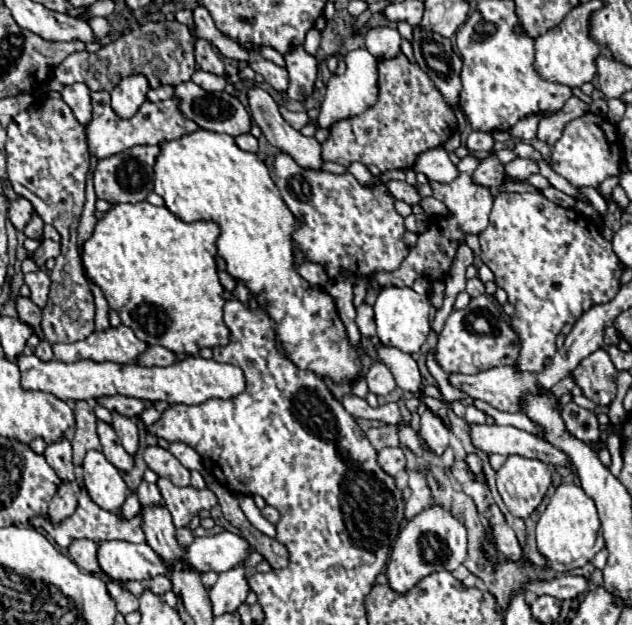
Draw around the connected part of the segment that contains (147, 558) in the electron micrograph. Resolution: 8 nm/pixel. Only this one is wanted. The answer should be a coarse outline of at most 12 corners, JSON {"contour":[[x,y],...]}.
{"contour":[[99,543],[99,565],[115,581],[169,575],[147,543]]}

